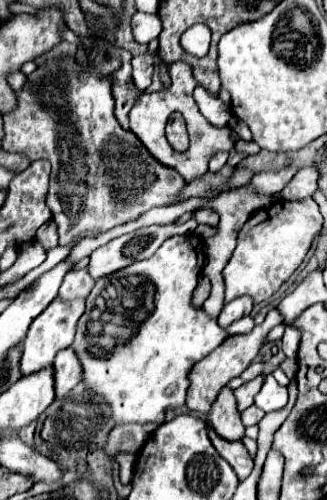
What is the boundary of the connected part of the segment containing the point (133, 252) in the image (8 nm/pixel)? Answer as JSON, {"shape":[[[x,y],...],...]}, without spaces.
{"shape":[[[189,218],[181,226],[175,226],[175,224],[147,226],[147,228],[135,230],[131,234],[113,238],[105,246],[99,246],[97,250],[91,252],[91,262],[87,266],[87,272],[89,272],[89,276],[93,276],[93,280],[109,276],[137,260],[153,256],[167,238],[171,238],[175,234],[191,234],[195,228],[197,228],[197,222],[193,218]]]}

